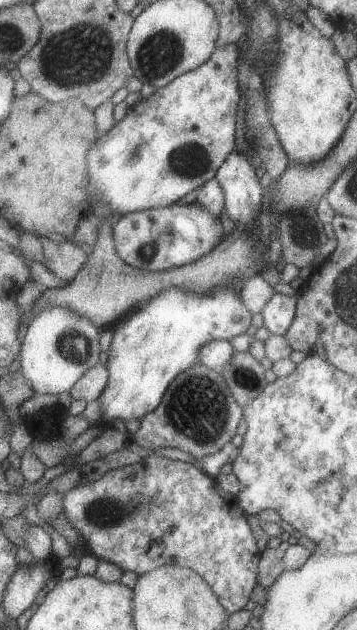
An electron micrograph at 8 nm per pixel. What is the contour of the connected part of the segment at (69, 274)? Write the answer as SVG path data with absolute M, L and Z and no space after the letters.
M40 235L39 238L44 244L44 256L46 262L42 262L50 272L60 276L62 280L72 282L80 273L84 264L88 262L89 248L80 243L54 242L48 236Z

